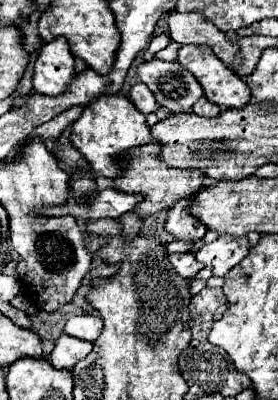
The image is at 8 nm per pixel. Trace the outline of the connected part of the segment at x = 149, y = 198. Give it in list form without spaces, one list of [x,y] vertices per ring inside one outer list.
[[[149,142],[145,144],[145,148],[137,148],[137,152],[133,152],[129,160],[125,160],[125,176],[121,176],[121,180],[113,180],[115,190],[143,196],[141,204],[135,208],[135,214],[139,214],[141,218],[157,214],[163,208],[171,208],[177,200],[183,200],[185,196],[195,194],[203,186],[203,172],[167,168],[161,160],[157,160],[159,150],[161,146],[157,142]]]

